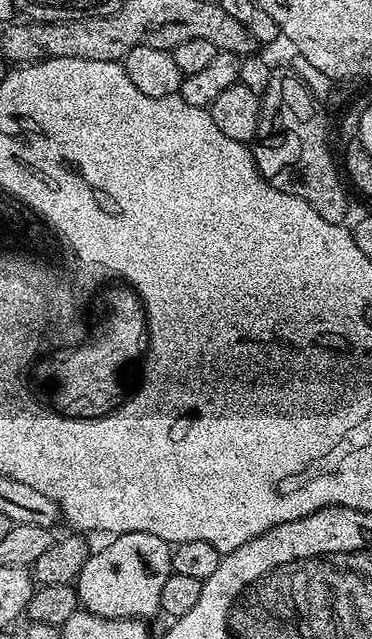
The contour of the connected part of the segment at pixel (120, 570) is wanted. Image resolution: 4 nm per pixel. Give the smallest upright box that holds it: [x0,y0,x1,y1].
[75,531,173,619]

